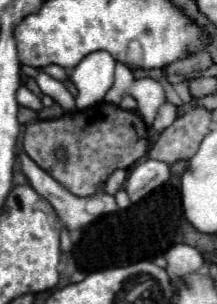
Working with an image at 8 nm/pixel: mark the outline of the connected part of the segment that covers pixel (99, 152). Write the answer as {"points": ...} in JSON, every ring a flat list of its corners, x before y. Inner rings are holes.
{"points":[[102,105,88,111,66,113,60,119,36,121,26,125,24,133,24,151,26,155,58,183,62,183,76,197,94,195,100,185,122,167,134,165,148,151,148,129,142,117,134,111,124,111,116,105],[54,147,64,147,68,161,62,163,54,157]]}

